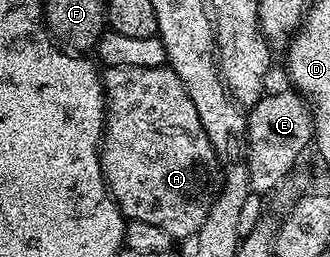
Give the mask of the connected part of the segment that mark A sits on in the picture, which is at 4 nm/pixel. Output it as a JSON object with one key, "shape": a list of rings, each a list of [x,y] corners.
{"shape":[[[166,65],[160,67],[109,67],[102,73],[102,90],[106,92],[106,128],[102,131],[100,146],[102,174],[106,180],[106,188],[110,190],[110,196],[117,201],[119,209],[122,210],[123,218],[152,223],[152,227],[160,227],[160,231],[168,231],[168,235],[172,239],[193,238],[210,210],[212,200],[210,168],[215,168],[216,158],[212,151],[212,143],[208,143],[208,135],[200,123],[200,115],[196,115],[196,106],[192,104],[192,99],[188,99],[188,91],[184,91],[184,83],[180,83],[180,79],[175,75],[173,69]]]}

